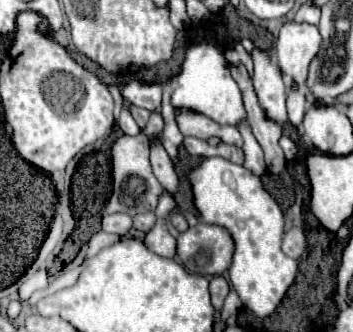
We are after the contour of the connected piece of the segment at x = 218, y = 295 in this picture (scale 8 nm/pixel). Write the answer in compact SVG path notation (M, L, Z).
M213 276L213 278L209 280L209 292L211 292L211 302L213 302L213 306L219 310L219 308L223 306L225 296L229 294L229 284L227 284L227 280L225 280L223 276Z

